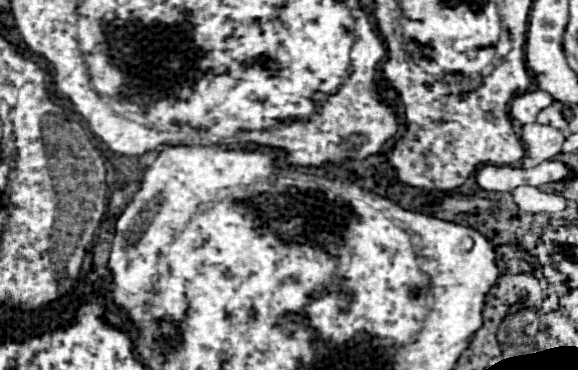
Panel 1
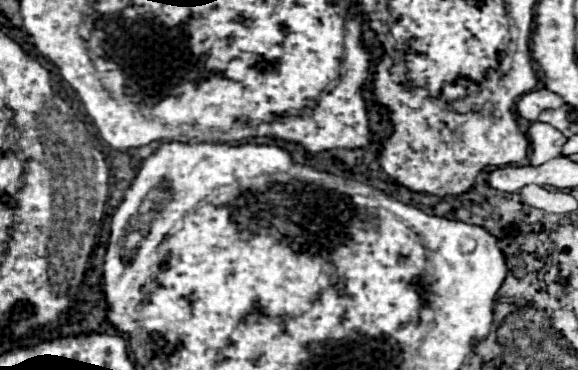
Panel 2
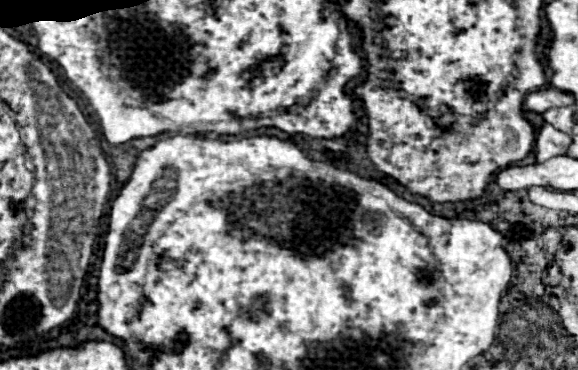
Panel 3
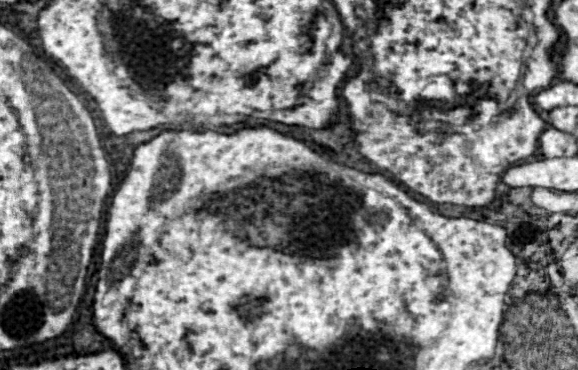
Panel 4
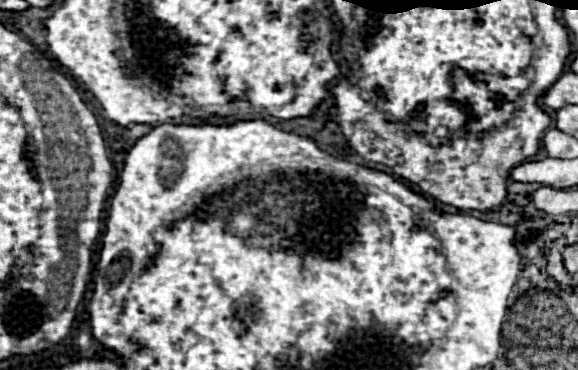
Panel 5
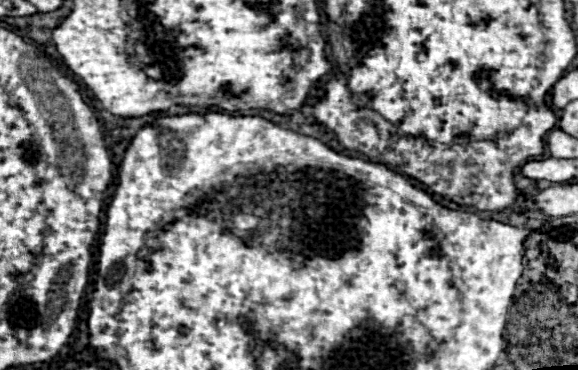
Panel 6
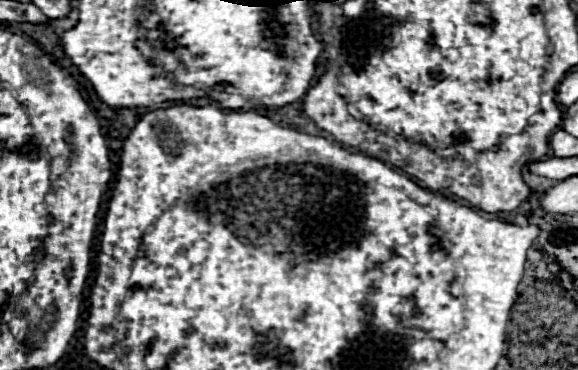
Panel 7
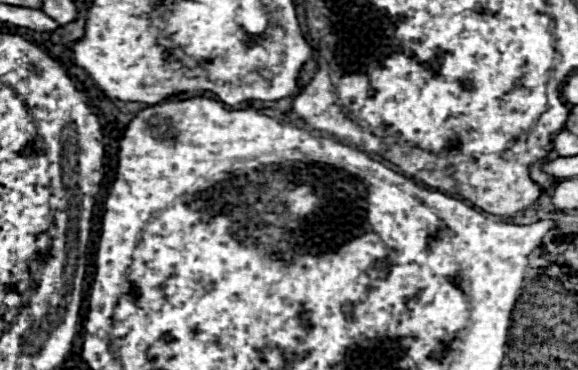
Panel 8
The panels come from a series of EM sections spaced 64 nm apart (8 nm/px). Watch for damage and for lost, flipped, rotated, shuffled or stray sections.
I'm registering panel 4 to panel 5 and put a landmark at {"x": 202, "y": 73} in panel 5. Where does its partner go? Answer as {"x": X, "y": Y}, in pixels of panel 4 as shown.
{"x": 202, "y": 73}

